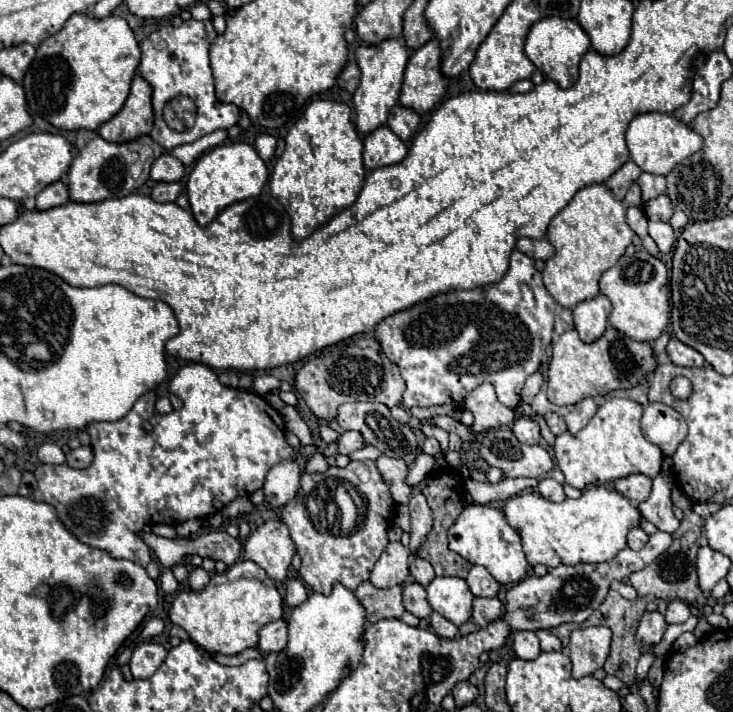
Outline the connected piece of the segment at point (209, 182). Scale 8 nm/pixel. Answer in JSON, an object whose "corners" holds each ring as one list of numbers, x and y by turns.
{"corners":[[247,143,217,145,197,159,187,179,187,195,191,203,191,213,195,215,199,225,207,225,217,217,217,211,225,209,227,205,259,195,267,183,267,177,269,177,267,165,257,155,255,147]]}

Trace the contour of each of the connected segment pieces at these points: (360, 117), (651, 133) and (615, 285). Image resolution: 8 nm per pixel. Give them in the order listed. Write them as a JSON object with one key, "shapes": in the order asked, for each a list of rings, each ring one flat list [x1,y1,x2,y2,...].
{"shapes":[[[387,39,379,45,361,45,355,51,357,65,361,69,361,83,357,91,353,93,353,109,355,109,355,127,361,135,369,135,371,131,385,125,389,117,389,109,397,105,401,81,403,81,403,69,409,59,409,51,403,43,403,39]],[[643,113,633,117,633,121,629,123,627,147,631,153,631,161,641,171,653,173,653,175,669,175,677,163,691,157,703,147,703,139,695,131,691,131,687,125,679,123,673,115]],[[637,251,635,255,623,255,615,267,603,273,599,281,599,289,613,305,609,315,611,327,623,331,629,339,639,343,651,343,661,337,661,333,669,327,669,275,667,267,651,257,647,251]]]}

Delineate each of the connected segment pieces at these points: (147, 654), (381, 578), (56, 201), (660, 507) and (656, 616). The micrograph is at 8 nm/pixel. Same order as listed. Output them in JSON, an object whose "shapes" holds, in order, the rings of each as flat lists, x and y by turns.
{"shapes":[[[143,643,135,649,131,661,129,661,129,669,133,673,135,679,147,679,155,673,155,669,163,663,167,651,157,645,157,643]],[[389,543,387,549,381,553,375,569,371,571,371,583,379,589,403,585,409,581,409,551,401,543]],[[55,181,47,185,39,195,37,195,37,209,51,209,57,205,63,205,69,201,69,189,63,181]],[[661,471,653,479,653,491,651,491,649,499,639,503,641,515,647,521,651,521,659,531,665,531,665,533,673,533,679,527,679,521,675,519,675,515,671,511,671,507,673,507,671,489,673,489,673,483,671,483,669,475,665,471]],[[659,611,653,613,645,613,639,621,639,629,637,629,637,639,645,645,655,645,661,641,663,633,667,629,667,621]]]}

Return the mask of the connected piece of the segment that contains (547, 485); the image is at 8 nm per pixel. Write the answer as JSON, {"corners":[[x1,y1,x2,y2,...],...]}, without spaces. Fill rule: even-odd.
{"corners":[[541,479,539,485,537,485,537,491,547,499,547,501,553,501,553,503,561,503,565,499,565,493,563,493,563,485,557,483,555,479]]}

